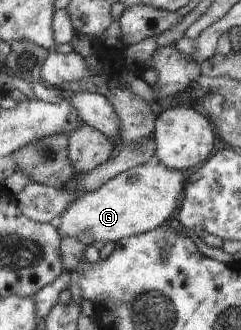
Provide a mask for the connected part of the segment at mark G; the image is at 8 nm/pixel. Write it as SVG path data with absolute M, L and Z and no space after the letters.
M152 155L150 160L118 173L94 192L77 198L56 219L54 227L60 239L68 237L78 240L82 232L88 232L96 242L105 243L116 243L120 239L154 230L170 219L185 178L182 171L166 168Z

